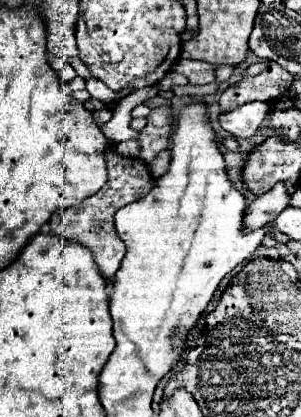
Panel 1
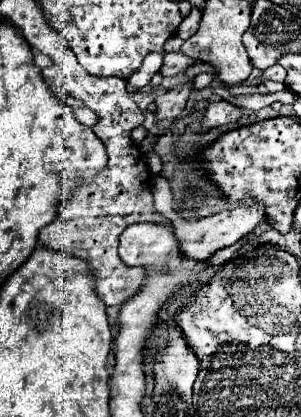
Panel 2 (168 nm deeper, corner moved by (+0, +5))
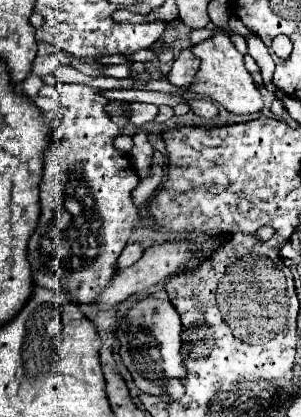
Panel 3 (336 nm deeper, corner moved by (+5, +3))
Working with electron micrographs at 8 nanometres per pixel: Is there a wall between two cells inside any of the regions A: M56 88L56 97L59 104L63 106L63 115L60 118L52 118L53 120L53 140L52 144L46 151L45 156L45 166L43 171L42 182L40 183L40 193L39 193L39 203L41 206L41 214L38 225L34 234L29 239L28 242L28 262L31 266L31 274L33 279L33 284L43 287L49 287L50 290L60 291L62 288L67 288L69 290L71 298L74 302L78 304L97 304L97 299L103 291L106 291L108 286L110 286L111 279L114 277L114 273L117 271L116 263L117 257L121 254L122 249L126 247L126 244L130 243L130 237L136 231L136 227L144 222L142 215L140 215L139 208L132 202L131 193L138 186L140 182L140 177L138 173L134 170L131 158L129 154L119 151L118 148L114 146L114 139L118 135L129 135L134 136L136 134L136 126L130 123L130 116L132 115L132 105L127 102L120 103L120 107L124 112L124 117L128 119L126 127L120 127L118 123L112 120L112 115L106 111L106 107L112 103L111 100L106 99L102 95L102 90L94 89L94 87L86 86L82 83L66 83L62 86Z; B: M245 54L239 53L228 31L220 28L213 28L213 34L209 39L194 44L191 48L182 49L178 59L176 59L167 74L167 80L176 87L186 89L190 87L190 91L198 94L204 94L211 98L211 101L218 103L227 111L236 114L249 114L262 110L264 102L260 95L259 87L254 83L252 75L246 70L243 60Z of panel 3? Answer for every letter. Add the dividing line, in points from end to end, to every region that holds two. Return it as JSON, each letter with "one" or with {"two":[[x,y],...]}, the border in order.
{"A":"one","B":{"two":[[191,48],[191,52],[199,60],[200,64],[190,86]]}}

